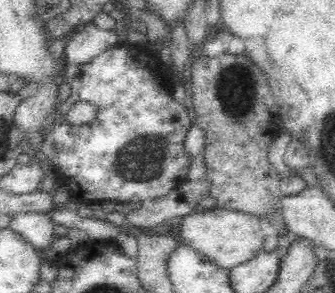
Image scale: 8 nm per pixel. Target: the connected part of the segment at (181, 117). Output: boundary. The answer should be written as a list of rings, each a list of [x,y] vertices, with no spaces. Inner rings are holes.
[[[116,43],[109,49],[98,54],[94,58],[85,62],[86,64],[70,64],[64,63],[64,70],[62,71],[62,80],[67,82],[71,88],[71,94],[67,100],[60,106],[58,106],[57,115],[52,122],[52,126],[48,128],[48,132],[96,132],[96,134],[45,134],[43,138],[43,145],[41,146],[42,152],[46,154],[48,162],[52,163],[56,169],[57,175],[61,179],[61,182],[68,187],[69,193],[75,199],[83,201],[84,204],[91,202],[103,202],[105,200],[115,200],[118,203],[136,203],[139,202],[144,206],[149,203],[159,200],[165,197],[166,194],[170,194],[178,185],[183,183],[188,176],[188,170],[190,170],[190,162],[192,156],[188,154],[186,146],[184,146],[184,140],[190,132],[190,126],[194,123],[193,115],[189,105],[185,104],[183,100],[178,99],[173,95],[173,83],[172,80],[165,80],[163,74],[167,74],[167,67],[159,60],[159,55],[150,49],[150,43],[144,45],[133,45],[132,43]],[[86,101],[96,106],[95,117],[88,122],[88,124],[82,124],[82,126],[72,126],[68,124],[66,120],[66,113],[69,108],[76,104],[76,102]]]

